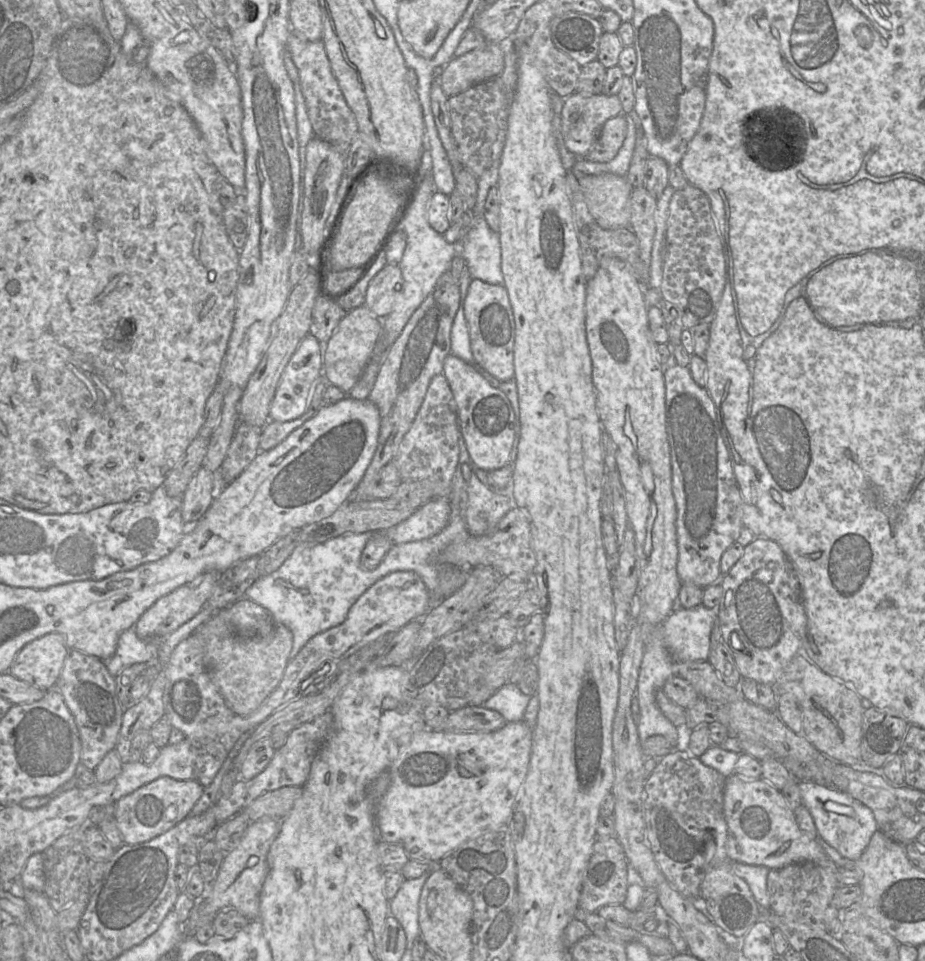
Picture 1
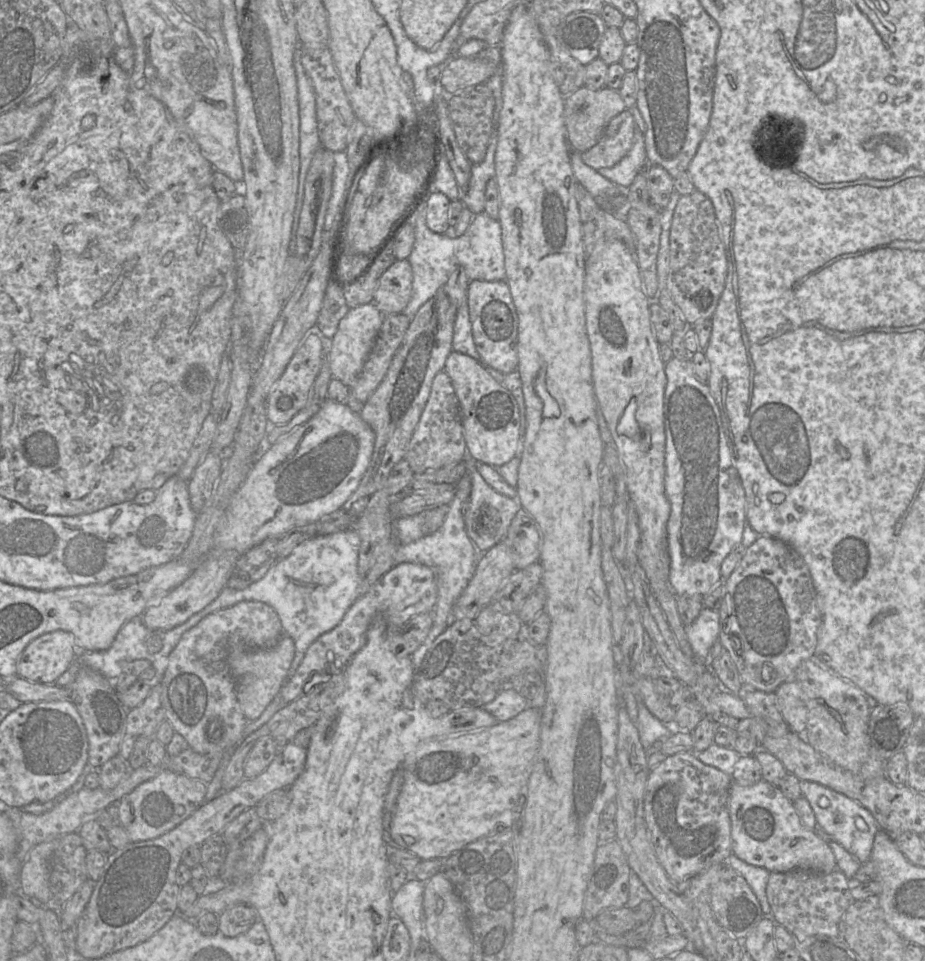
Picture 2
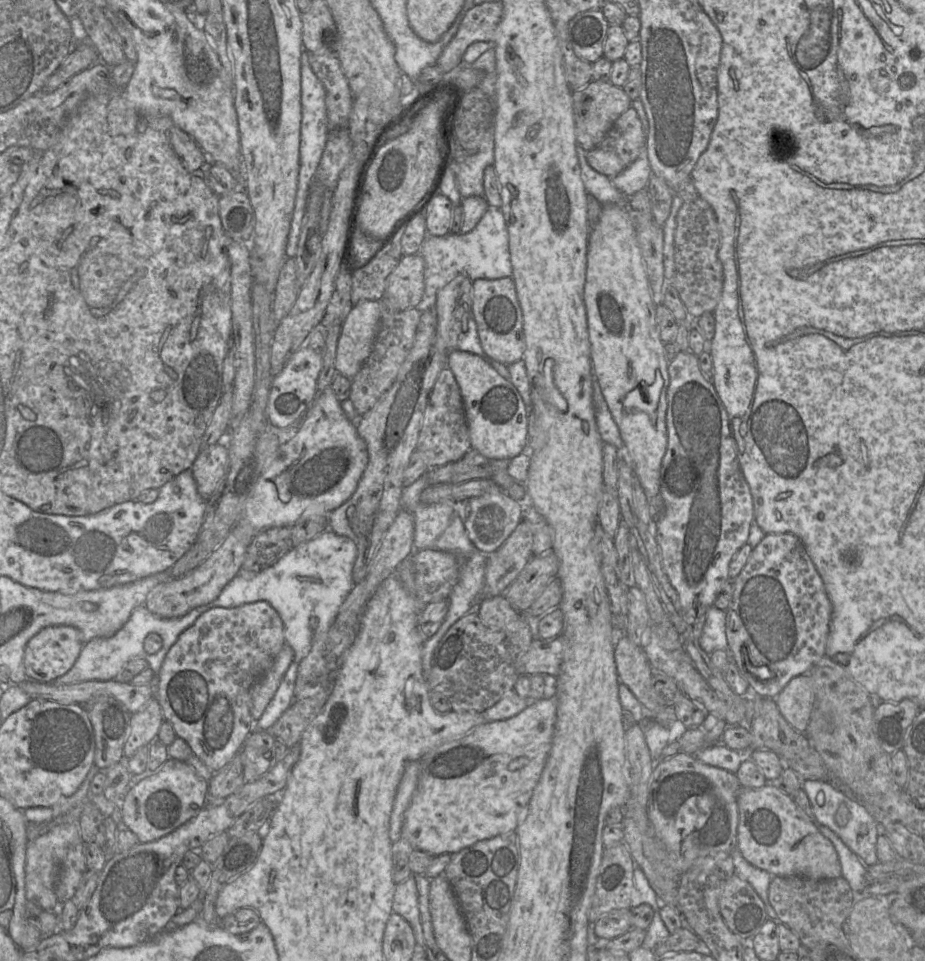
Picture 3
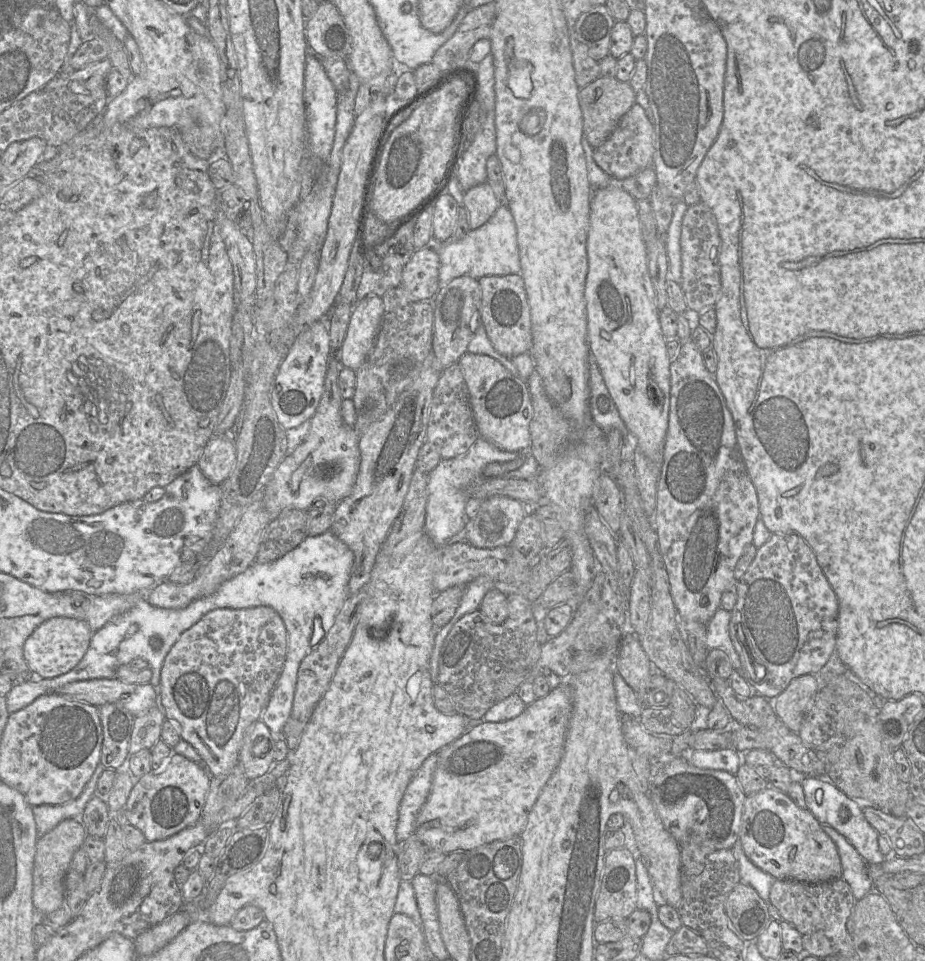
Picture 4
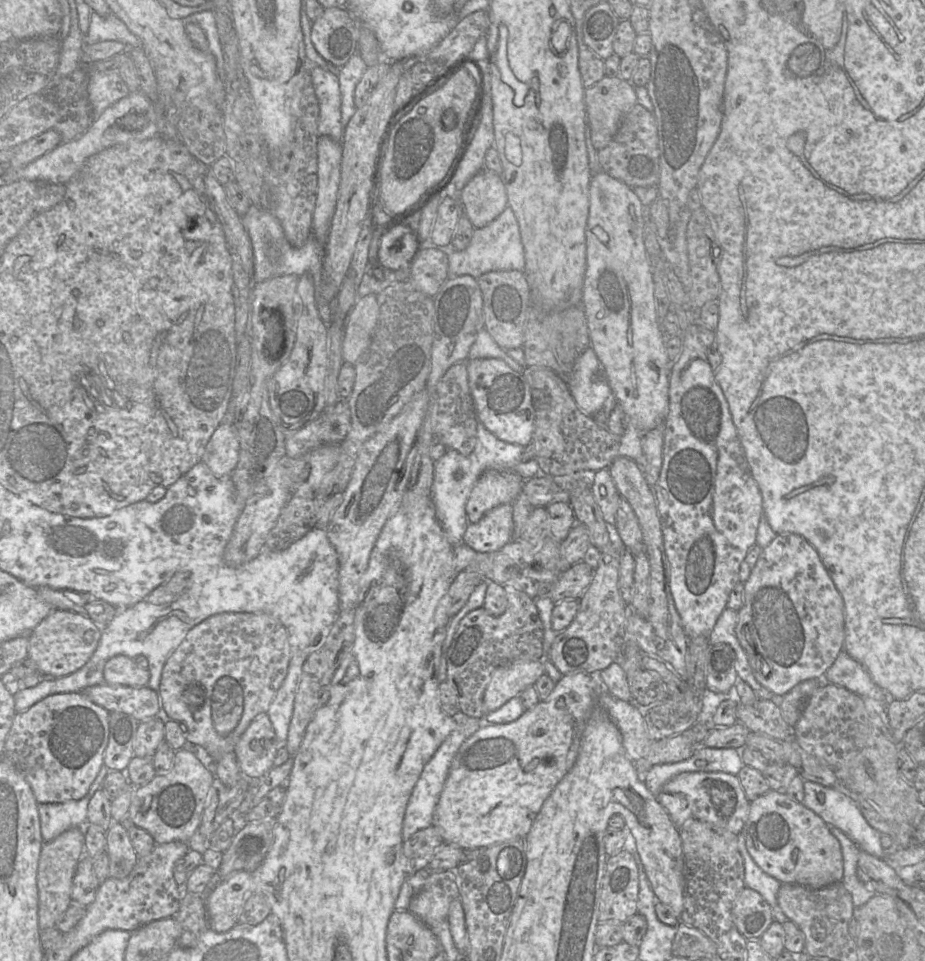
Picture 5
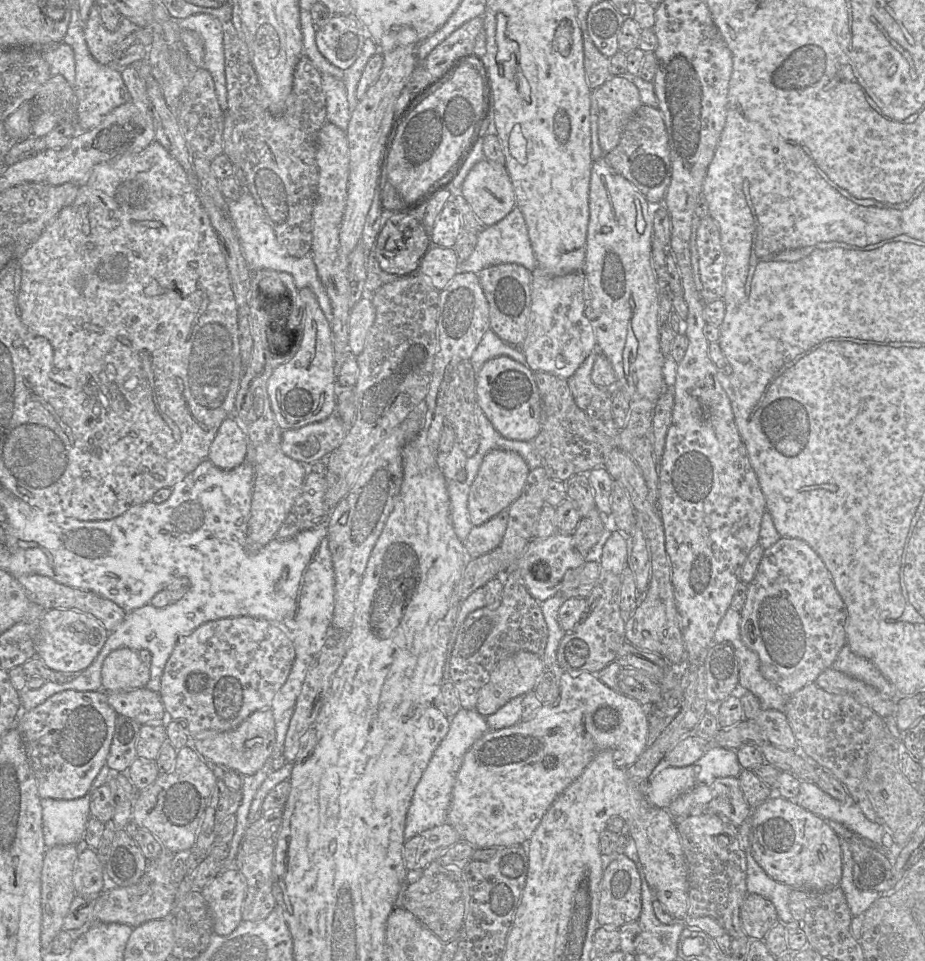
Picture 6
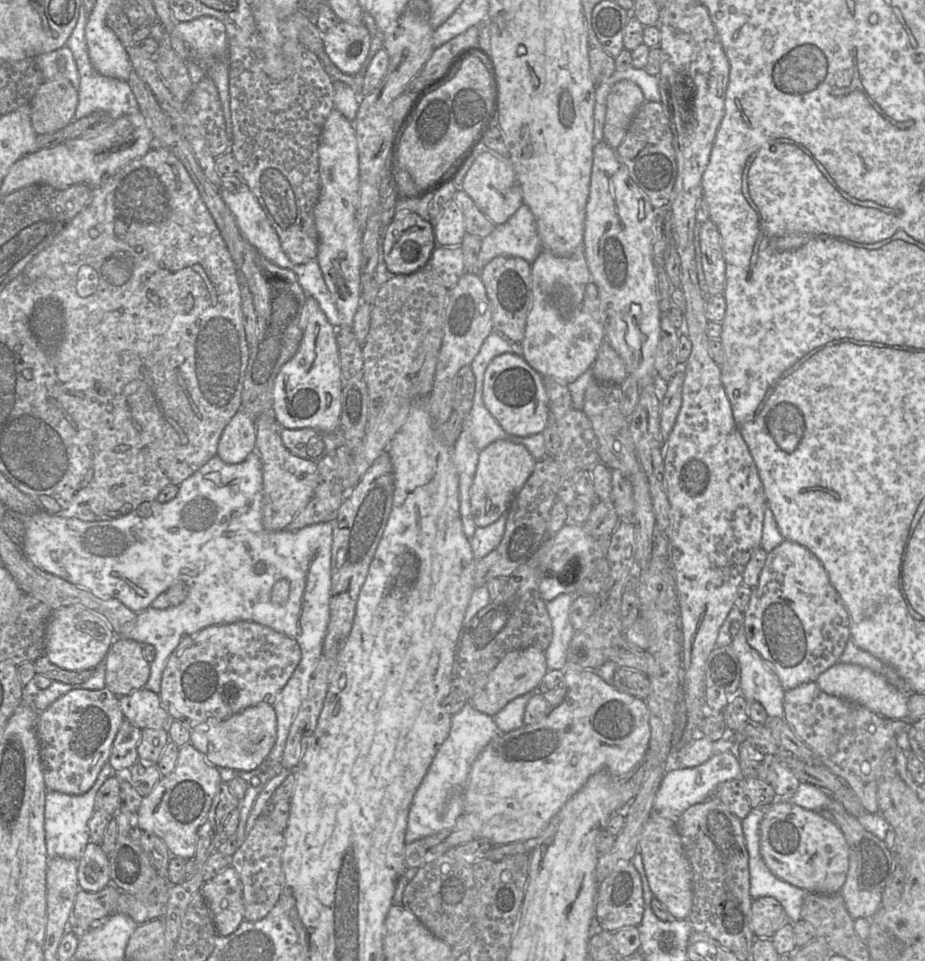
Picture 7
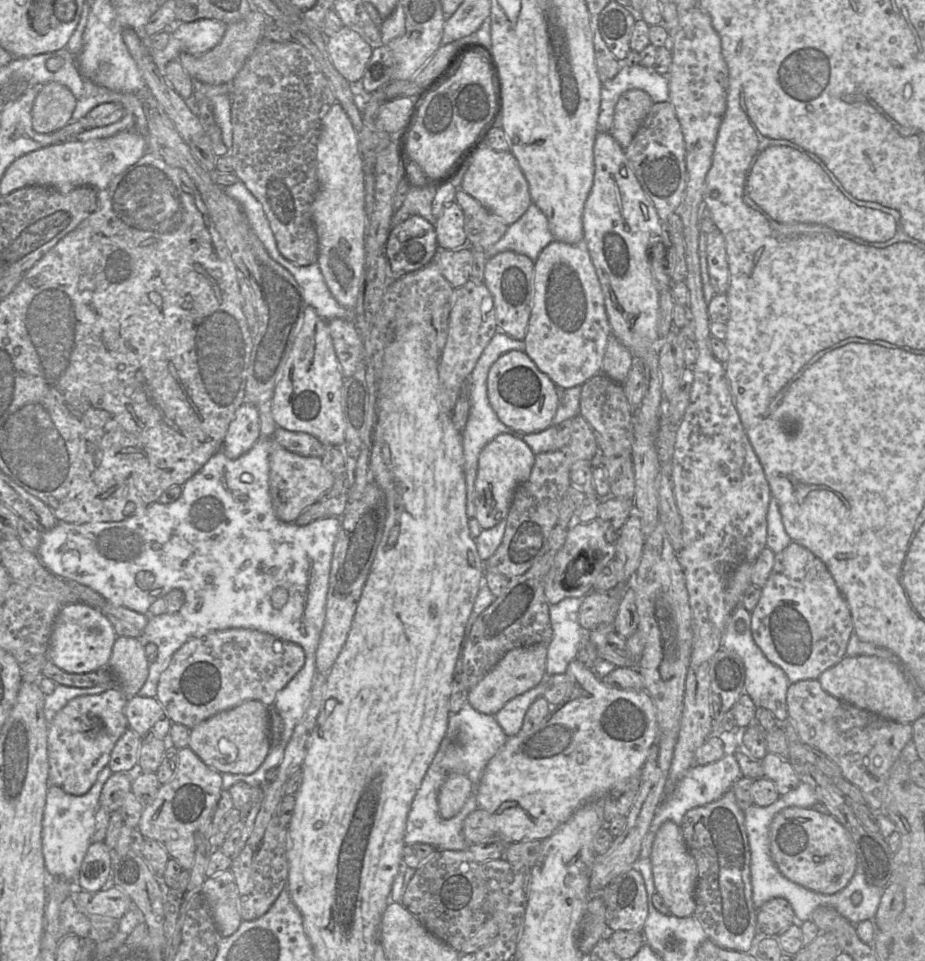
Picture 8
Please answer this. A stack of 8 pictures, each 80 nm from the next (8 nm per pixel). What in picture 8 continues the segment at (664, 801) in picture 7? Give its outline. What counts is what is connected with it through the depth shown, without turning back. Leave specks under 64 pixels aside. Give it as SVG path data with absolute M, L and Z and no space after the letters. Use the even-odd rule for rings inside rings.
M724 755L720 760L706 765L693 765L675 787L670 787L666 793L655 811L650 831L656 831L665 821L681 826L684 815L690 809L718 800L741 777L743 775L734 755Z

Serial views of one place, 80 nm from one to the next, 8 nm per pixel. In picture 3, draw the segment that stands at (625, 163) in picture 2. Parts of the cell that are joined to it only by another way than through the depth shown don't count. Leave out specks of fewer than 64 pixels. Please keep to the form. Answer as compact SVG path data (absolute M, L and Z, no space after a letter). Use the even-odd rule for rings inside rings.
M643 147L638 158L618 175L611 177L612 184L626 197L642 189L647 189L652 170L649 164L647 149Z

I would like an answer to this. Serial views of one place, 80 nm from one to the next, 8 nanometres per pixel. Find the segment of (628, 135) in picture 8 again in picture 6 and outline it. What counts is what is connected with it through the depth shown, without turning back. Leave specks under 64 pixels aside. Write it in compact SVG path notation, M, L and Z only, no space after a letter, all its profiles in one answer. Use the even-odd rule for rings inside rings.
M626 74L611 76L602 86L592 90L598 106L598 140L604 153L619 143L628 120L642 105L638 88Z

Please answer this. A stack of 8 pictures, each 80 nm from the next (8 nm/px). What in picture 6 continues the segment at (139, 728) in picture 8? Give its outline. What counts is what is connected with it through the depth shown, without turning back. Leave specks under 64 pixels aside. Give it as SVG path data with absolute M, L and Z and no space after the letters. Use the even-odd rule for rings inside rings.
M142 687L130 691L106 693L108 703L118 715L133 719L141 725L167 721L159 692Z

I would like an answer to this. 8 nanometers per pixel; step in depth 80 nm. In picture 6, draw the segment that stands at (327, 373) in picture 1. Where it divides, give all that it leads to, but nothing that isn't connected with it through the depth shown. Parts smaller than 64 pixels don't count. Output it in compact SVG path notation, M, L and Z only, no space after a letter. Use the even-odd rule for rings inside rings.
M365 295L351 308L349 316L349 351L357 357L364 349L366 338L375 320L371 295Z

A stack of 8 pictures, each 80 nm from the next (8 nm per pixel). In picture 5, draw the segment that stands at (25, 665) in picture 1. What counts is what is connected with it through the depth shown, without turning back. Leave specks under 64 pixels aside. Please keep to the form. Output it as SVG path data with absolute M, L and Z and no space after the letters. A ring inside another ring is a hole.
M54 609L30 633L28 658L38 668L43 678L68 676L82 668L96 650L102 628L84 615Z

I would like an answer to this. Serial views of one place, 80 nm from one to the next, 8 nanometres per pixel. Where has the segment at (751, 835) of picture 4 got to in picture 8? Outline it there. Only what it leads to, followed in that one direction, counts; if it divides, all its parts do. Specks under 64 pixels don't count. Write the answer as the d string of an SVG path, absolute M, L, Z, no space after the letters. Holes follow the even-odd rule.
M784 808L774 816L769 838L771 857L782 875L812 891L827 895L839 892L856 871L855 845L844 826L831 814L810 808Z

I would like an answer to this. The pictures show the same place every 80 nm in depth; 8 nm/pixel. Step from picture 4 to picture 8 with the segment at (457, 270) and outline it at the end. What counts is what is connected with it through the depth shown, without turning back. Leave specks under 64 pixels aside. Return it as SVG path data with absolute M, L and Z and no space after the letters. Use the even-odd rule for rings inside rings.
M531 203L520 219L508 226L503 237L485 250L485 257L488 260L501 252L513 251L536 261L540 252L553 240L546 216Z

